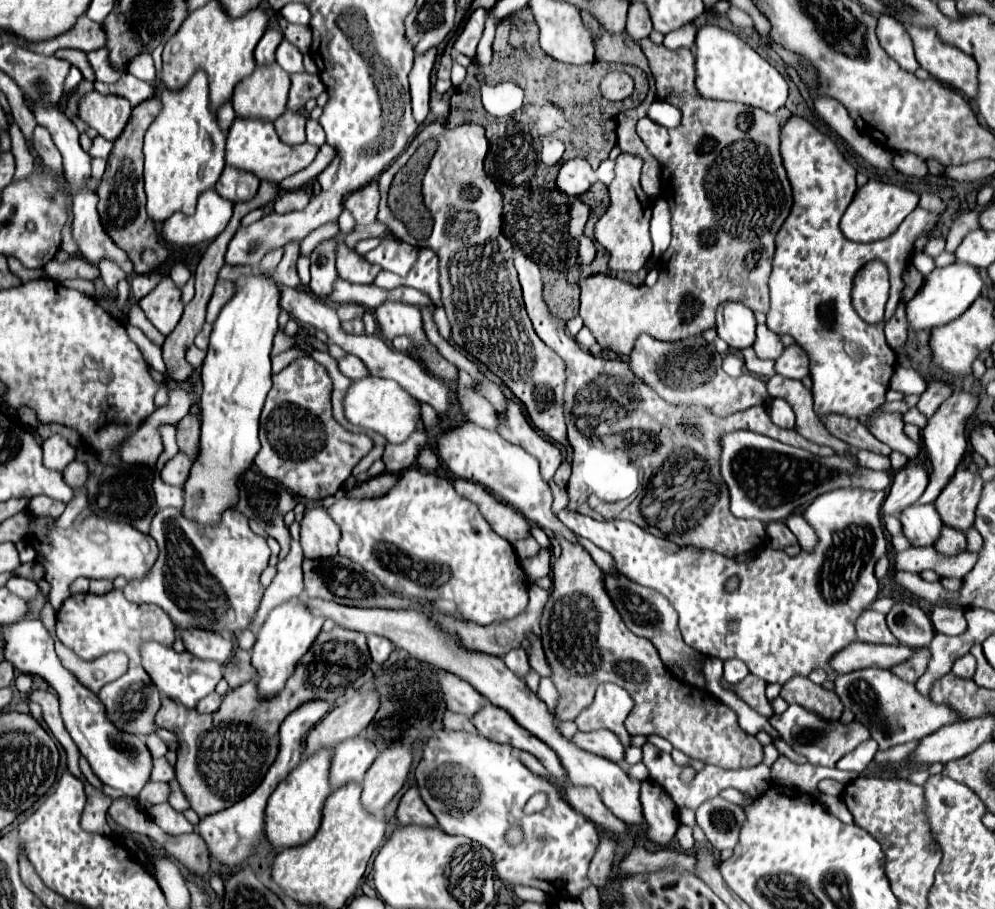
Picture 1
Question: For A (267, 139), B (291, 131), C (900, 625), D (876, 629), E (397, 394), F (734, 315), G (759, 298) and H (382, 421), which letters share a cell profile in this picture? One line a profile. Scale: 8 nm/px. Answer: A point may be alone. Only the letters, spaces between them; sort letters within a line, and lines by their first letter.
A
B
C
D
E H
F
G

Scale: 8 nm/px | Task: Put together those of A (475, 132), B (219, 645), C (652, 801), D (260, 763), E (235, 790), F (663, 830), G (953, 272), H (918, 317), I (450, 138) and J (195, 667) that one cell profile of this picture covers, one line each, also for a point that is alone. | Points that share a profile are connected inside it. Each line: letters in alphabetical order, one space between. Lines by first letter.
A I
B
C F
D E
G H
J

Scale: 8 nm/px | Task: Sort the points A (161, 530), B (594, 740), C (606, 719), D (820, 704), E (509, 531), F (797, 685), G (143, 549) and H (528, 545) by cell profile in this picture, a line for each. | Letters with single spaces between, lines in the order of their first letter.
A
B
C
D F
E
G
H

